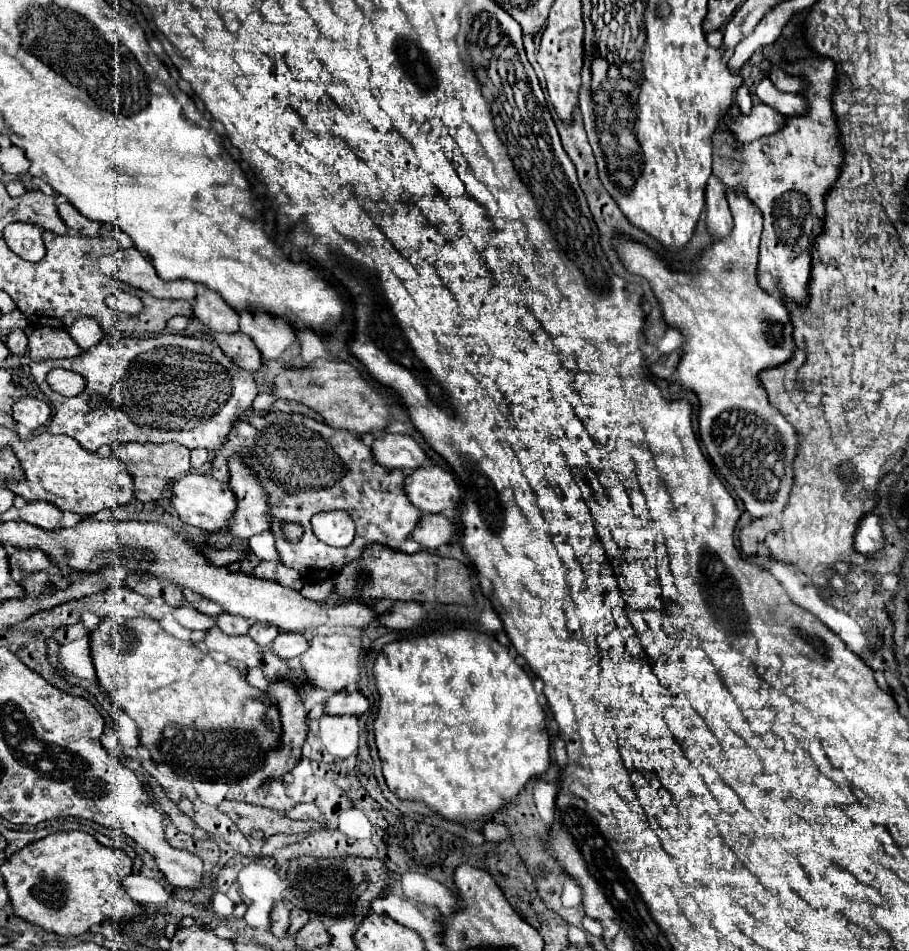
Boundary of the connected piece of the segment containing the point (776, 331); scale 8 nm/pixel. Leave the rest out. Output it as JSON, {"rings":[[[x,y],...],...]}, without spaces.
{"rings":[[[727,193],[727,201],[733,213],[733,231],[705,247],[697,261],[697,273],[675,271],[665,261],[661,261],[647,245],[639,243],[629,235],[613,235],[613,249],[617,251],[625,269],[633,275],[645,277],[659,301],[663,319],[667,327],[677,329],[685,343],[683,355],[679,359],[677,371],[671,379],[671,391],[689,389],[699,399],[699,435],[701,441],[721,471],[725,481],[733,487],[733,491],[741,497],[747,511],[753,517],[765,515],[781,515],[789,501],[789,493],[793,487],[793,459],[797,453],[797,433],[785,417],[769,405],[765,389],[761,387],[759,373],[765,367],[777,367],[777,363],[785,363],[793,355],[793,327],[789,321],[789,311],[785,303],[769,295],[757,285],[757,255],[759,255],[759,239],[761,239],[761,213],[745,195]]]}

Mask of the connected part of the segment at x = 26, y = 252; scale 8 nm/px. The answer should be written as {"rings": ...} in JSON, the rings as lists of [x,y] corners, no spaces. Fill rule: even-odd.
{"rings":[[[11,223],[3,229],[3,239],[7,247],[27,261],[37,261],[45,257],[45,245],[41,239],[41,229],[33,223]]]}

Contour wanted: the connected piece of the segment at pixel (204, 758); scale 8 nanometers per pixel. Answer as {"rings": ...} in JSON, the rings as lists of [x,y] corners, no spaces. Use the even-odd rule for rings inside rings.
{"rings":[[[149,617],[127,621],[101,619],[93,633],[93,663],[99,687],[107,689],[113,701],[135,721],[139,741],[151,751],[153,761],[171,767],[181,777],[211,783],[235,783],[261,769],[265,755],[281,743],[283,727],[279,709],[265,691],[251,687],[243,679],[237,668],[241,663],[229,663],[227,655],[207,651],[203,641],[198,644],[179,641]]]}

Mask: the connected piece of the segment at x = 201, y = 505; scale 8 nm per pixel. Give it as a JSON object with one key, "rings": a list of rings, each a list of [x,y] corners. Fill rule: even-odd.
{"rings":[[[189,471],[187,475],[173,481],[171,491],[173,491],[171,505],[183,523],[199,527],[199,529],[209,531],[209,533],[227,531],[227,523],[235,511],[235,495],[227,483],[213,479],[211,473],[203,475],[199,471]]]}

